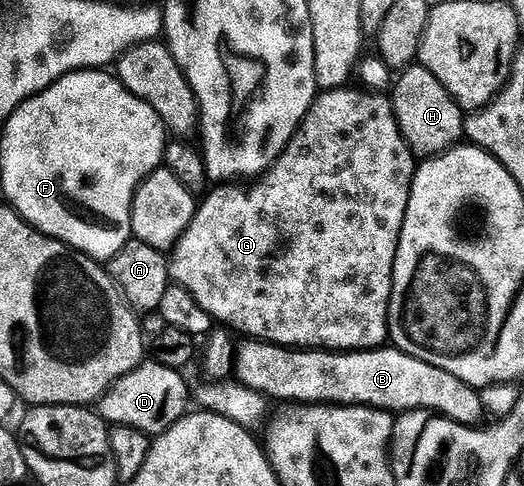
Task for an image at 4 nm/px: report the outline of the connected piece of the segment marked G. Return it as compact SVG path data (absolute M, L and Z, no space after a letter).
M350 90L322 91L319 94L310 114L302 122L301 129L294 134L294 140L286 148L286 154L277 160L276 165L271 166L259 187L250 187L245 191L242 188L245 186L242 185L215 186L214 192L211 190L197 204L194 220L188 225L188 229L169 256L171 280L177 286L188 289L188 293L192 293L192 297L196 297L196 301L200 301L202 308L219 324L227 323L222 325L243 331L251 340L276 343L279 347L291 349L325 349L339 353L378 349L387 342L390 333L390 298L396 249L400 233L404 229L410 186L416 170L416 156L410 152L410 147L400 133L393 102L382 93Z

